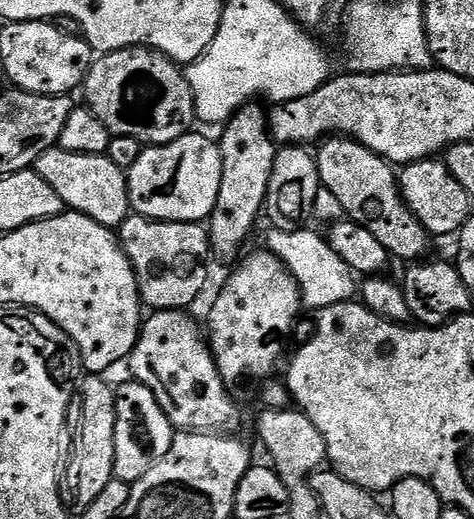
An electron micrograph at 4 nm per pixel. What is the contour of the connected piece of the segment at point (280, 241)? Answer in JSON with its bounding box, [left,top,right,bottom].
[265,226,356,314]

